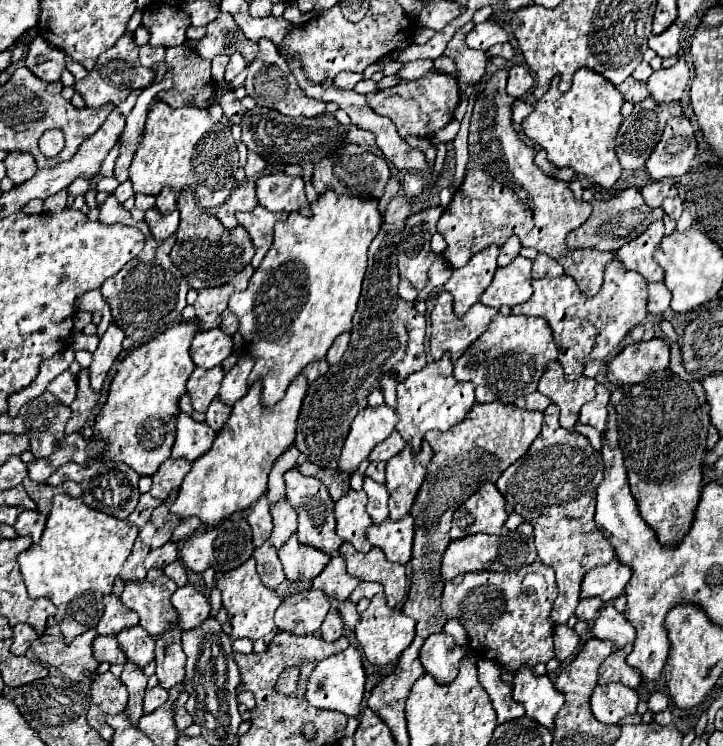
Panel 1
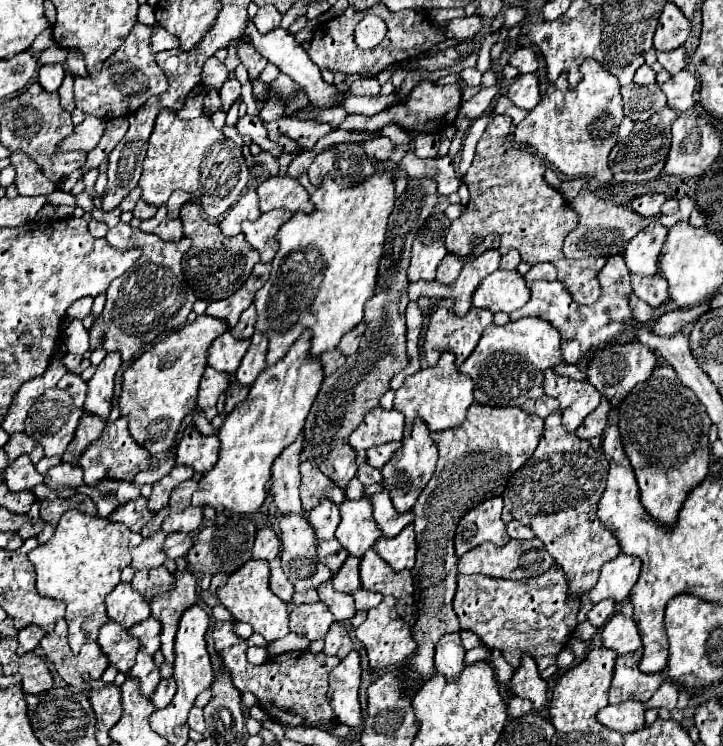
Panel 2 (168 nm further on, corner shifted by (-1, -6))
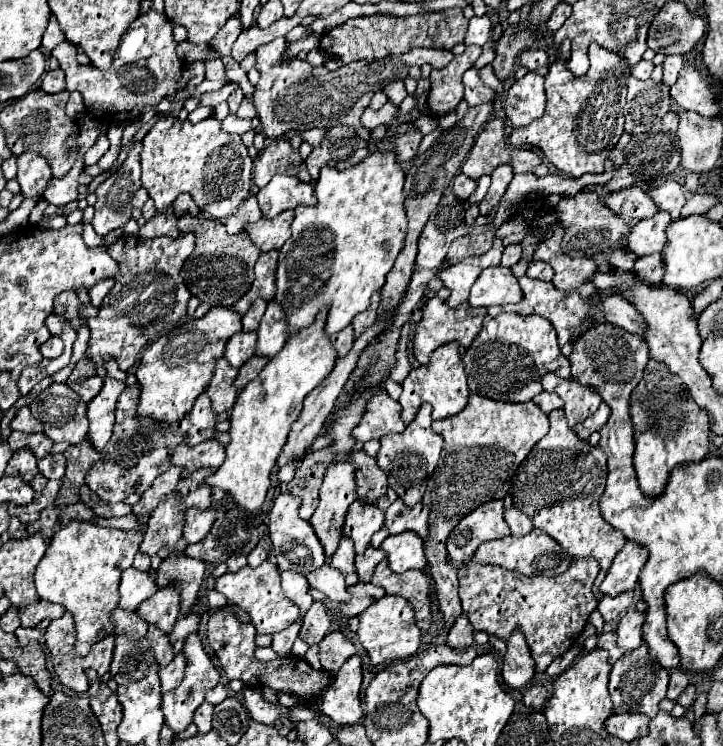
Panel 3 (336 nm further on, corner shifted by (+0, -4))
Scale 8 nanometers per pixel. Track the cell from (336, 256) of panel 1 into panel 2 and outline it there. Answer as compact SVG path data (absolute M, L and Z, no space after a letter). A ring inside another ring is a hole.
M377 171L363 183L343 189L329 177L323 179L321 187L311 195L311 203L315 205L315 213L295 213L287 223L281 225L277 233L279 251L271 261L269 281L257 291L253 305L257 309L255 331L263 333L269 339L267 349L267 367L275 365L289 347L303 335L303 331L311 331L311 349L309 357L319 357L325 351L333 351L339 339L363 319L363 305L373 295L375 277L379 259L383 253L383 241L387 231L387 217L393 211L395 195L393 195L393 177L387 171Z

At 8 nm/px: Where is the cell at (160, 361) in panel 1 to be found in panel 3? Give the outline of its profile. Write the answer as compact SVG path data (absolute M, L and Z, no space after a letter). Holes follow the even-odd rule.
M212 307L202 319L192 319L182 327L162 335L154 341L142 355L142 361L136 369L138 383L142 387L138 415L152 417L158 421L178 421L184 417L198 395L204 393L208 387L216 361L224 357L226 341L242 331L242 315L236 313L232 307Z

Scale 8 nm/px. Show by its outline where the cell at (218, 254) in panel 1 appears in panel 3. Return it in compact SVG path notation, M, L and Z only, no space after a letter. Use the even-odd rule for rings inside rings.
M182 215L178 219L178 231L196 235L196 247L180 271L192 295L210 305L232 307L240 297L248 293L254 281L254 263L262 251L250 241L246 231L238 235L228 235L220 221L192 215Z

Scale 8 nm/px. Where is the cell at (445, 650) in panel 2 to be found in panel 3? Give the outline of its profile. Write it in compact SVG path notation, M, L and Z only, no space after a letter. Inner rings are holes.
M462 613L448 633L448 645L454 649L460 649L460 647L468 647L472 643L474 643L474 627L470 625L468 617Z

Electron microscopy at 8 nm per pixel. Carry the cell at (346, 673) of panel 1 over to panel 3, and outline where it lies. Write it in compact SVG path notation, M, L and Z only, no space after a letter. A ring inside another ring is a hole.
M354 655L332 677L330 689L326 689L326 693L322 695L320 711L328 715L336 725L360 723L362 719L360 685L362 685L360 655Z

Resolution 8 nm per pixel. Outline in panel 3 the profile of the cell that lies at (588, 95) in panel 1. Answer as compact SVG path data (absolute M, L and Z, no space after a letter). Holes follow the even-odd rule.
M564 41L556 51L556 61L552 63L546 75L546 111L540 119L532 121L526 127L514 129L510 135L510 143L514 147L534 145L538 147L544 157L562 173L572 177L582 177L584 173L604 173L604 161L608 151L618 143L620 135L624 133L624 105L626 105L626 79L630 77L632 69L626 69L626 61L618 57L618 53L610 53L608 49L600 49L598 43L590 43L590 69L586 75L576 77L568 67L566 61L570 57L570 41Z

